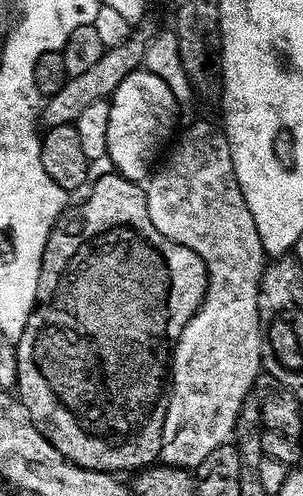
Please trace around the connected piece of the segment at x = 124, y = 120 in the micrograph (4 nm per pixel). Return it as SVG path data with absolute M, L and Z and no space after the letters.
M137 70L122 78L122 82L112 91L108 100L110 122L106 125L107 163L112 163L116 167L113 169L127 180L143 181L153 171L166 145L177 131L176 108L178 101L170 86L166 86L166 82L158 78L158 74Z

